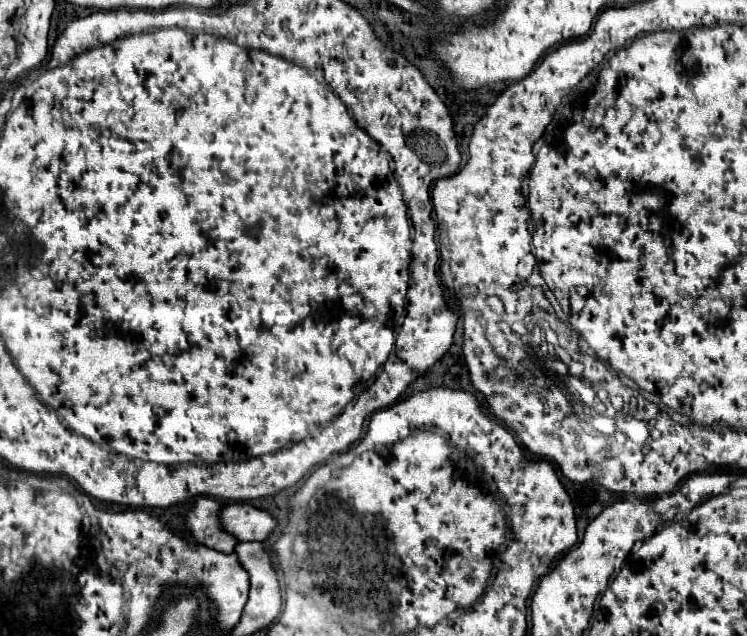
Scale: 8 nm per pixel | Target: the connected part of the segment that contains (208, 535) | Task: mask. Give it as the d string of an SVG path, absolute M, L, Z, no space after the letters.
M200 495L196 497L190 511L186 513L184 523L200 545L222 551L222 553L232 553L238 541L230 533L222 531L220 519L218 519L220 507L222 505L216 499Z

